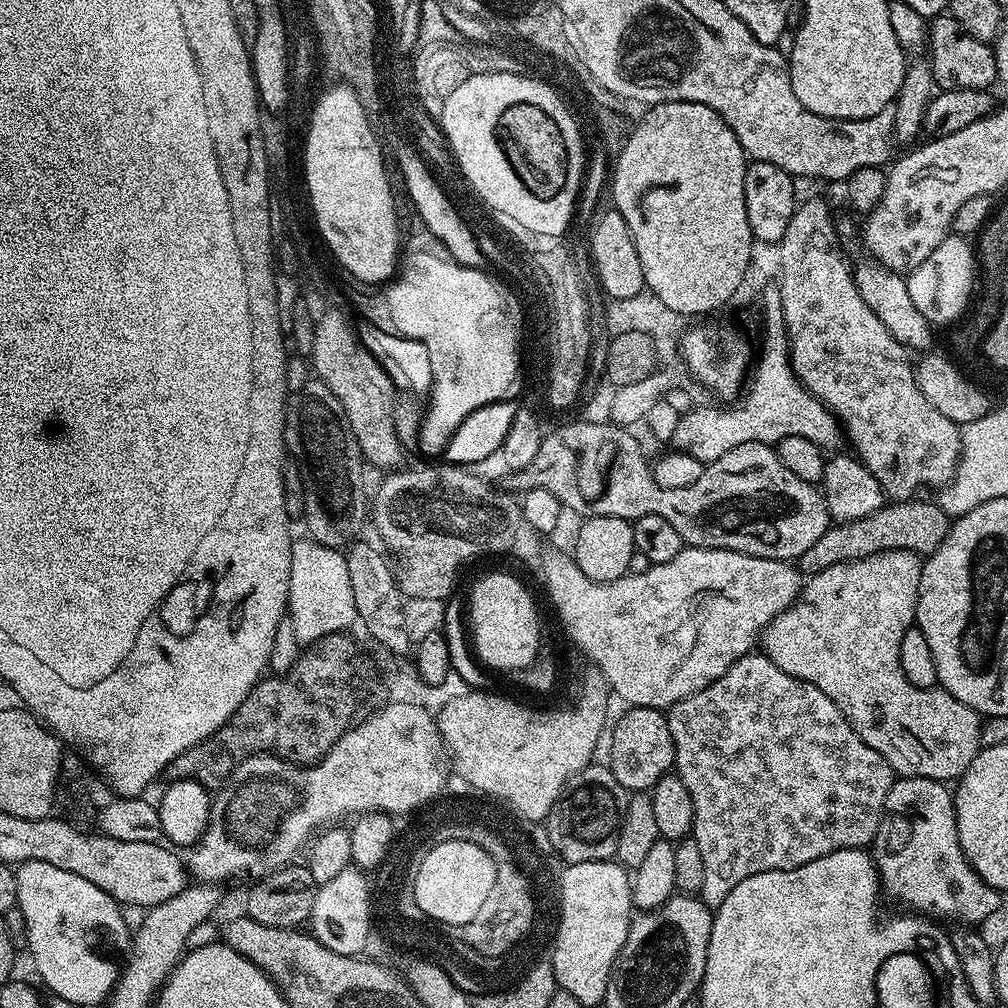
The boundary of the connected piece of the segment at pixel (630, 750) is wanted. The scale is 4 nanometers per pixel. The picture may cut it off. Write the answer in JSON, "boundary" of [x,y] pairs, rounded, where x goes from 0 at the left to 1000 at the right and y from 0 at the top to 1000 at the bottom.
{"boundary":[[[654,702],[622,703],[623,707],[607,722],[607,755],[609,772],[627,788],[642,787],[659,770],[668,765],[671,757],[669,732],[665,730],[662,709]]]}

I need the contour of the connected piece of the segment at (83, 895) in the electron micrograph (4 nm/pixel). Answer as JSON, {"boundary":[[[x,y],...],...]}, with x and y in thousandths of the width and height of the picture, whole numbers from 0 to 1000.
{"boundary":[[[26,855],[15,862],[17,871],[16,896],[26,911],[28,928],[27,947],[32,947],[32,956],[44,976],[56,988],[67,996],[102,997],[111,987],[121,963],[121,953],[129,937],[129,921],[123,918],[120,898],[106,888],[93,875],[69,867],[69,863],[58,863],[50,855]]]}

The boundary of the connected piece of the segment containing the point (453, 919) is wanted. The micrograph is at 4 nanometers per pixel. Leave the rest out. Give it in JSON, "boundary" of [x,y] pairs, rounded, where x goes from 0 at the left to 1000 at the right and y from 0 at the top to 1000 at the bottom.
{"boundary":[[[441,831],[438,838],[427,841],[416,851],[412,858],[414,871],[407,884],[415,899],[435,915],[456,918],[466,915],[489,881],[488,865],[493,858],[488,850],[464,834]]]}

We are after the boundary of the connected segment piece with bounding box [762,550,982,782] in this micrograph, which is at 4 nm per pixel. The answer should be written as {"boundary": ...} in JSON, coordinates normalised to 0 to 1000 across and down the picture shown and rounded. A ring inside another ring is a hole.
{"boundary":[[[883,546],[863,554],[828,560],[803,570],[790,596],[758,622],[756,647],[768,657],[768,661],[772,661],[772,665],[780,665],[780,669],[812,681],[812,685],[835,704],[851,732],[855,732],[863,744],[871,744],[871,748],[879,752],[890,771],[910,770],[948,776],[972,747],[974,711],[932,681],[907,681],[899,669],[895,669],[895,653],[891,653],[895,629],[907,621],[911,577],[916,564],[914,553],[909,549]]]}

